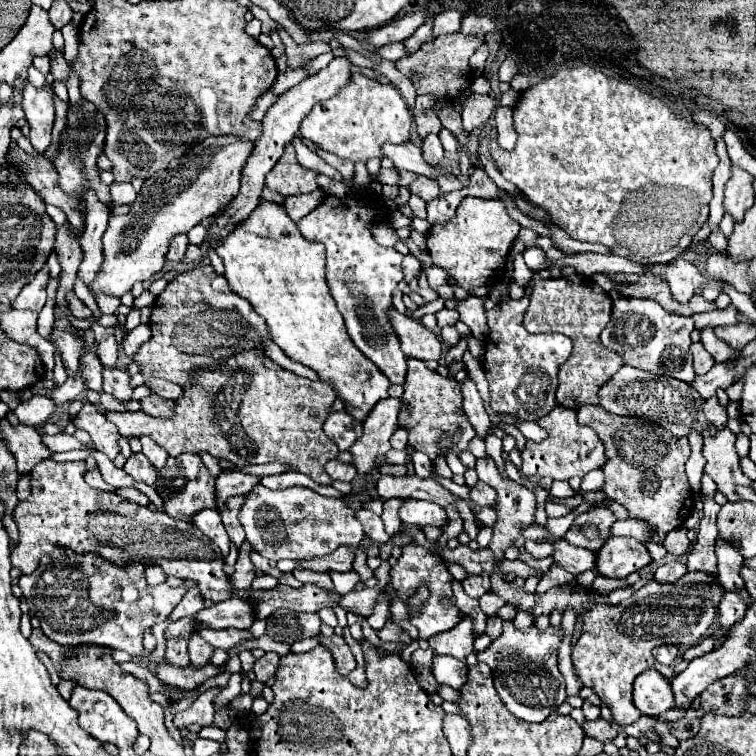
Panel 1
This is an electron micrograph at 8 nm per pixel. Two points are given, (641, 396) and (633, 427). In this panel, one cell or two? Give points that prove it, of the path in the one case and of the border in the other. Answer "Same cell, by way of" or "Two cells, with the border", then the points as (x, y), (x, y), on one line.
Two cells, with the border (598, 405), (611, 414), (642, 418), (644, 421), (654, 422), (656, 425), (667, 428), (667, 430), (673, 433), (673, 436), (687, 437)

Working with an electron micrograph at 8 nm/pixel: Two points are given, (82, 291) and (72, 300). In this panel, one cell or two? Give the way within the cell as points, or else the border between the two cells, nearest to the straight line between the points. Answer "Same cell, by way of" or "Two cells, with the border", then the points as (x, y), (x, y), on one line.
Two cells, with the border (73, 291), (75, 292), (76, 296), (86, 306), (88, 306), (88, 308), (90, 308), (90, 310), (92, 311), (92, 316)

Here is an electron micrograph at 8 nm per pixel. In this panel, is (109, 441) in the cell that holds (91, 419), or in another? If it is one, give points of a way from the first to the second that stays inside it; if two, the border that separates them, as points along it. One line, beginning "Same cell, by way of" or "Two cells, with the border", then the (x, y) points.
Same cell, by way of (95, 433)

